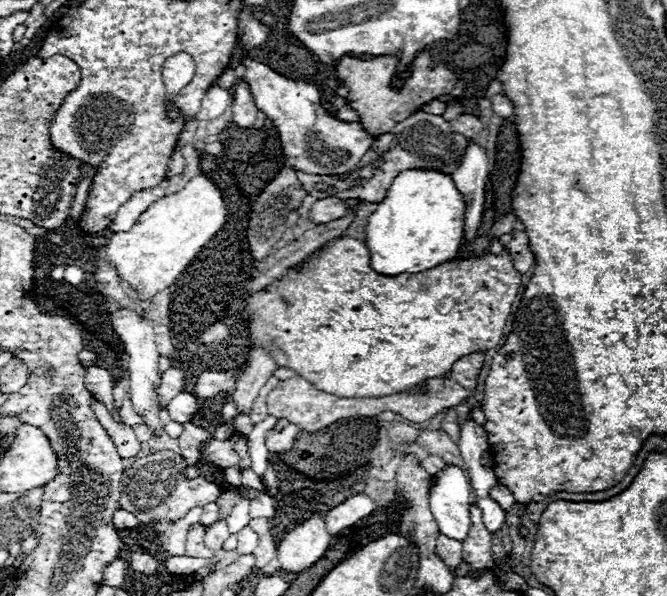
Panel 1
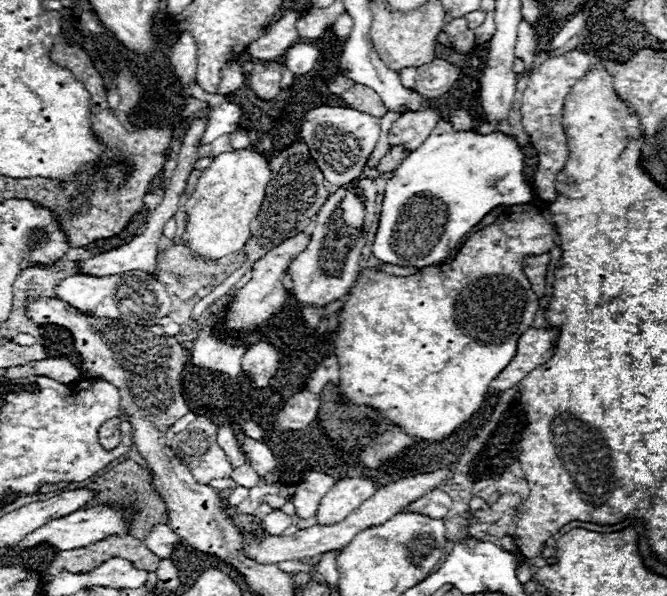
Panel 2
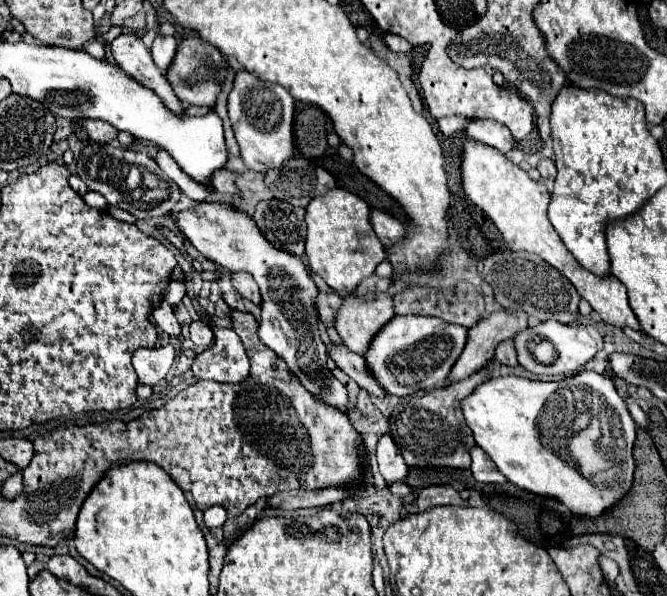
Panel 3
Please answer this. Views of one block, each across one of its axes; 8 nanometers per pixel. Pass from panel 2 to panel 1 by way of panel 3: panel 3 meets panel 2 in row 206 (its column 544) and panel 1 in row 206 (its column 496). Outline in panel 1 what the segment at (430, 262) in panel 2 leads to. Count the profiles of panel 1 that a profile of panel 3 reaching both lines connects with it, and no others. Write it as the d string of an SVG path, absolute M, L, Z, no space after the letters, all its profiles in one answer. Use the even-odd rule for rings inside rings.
M440 170L400 172L400 176L392 180L386 198L378 204L376 212L368 218L366 224L366 246L370 250L372 268L384 276L396 276L404 272L408 274L424 272L442 262L452 260L458 254L458 246L464 238L464 214L466 202L450 174L444 174Z

